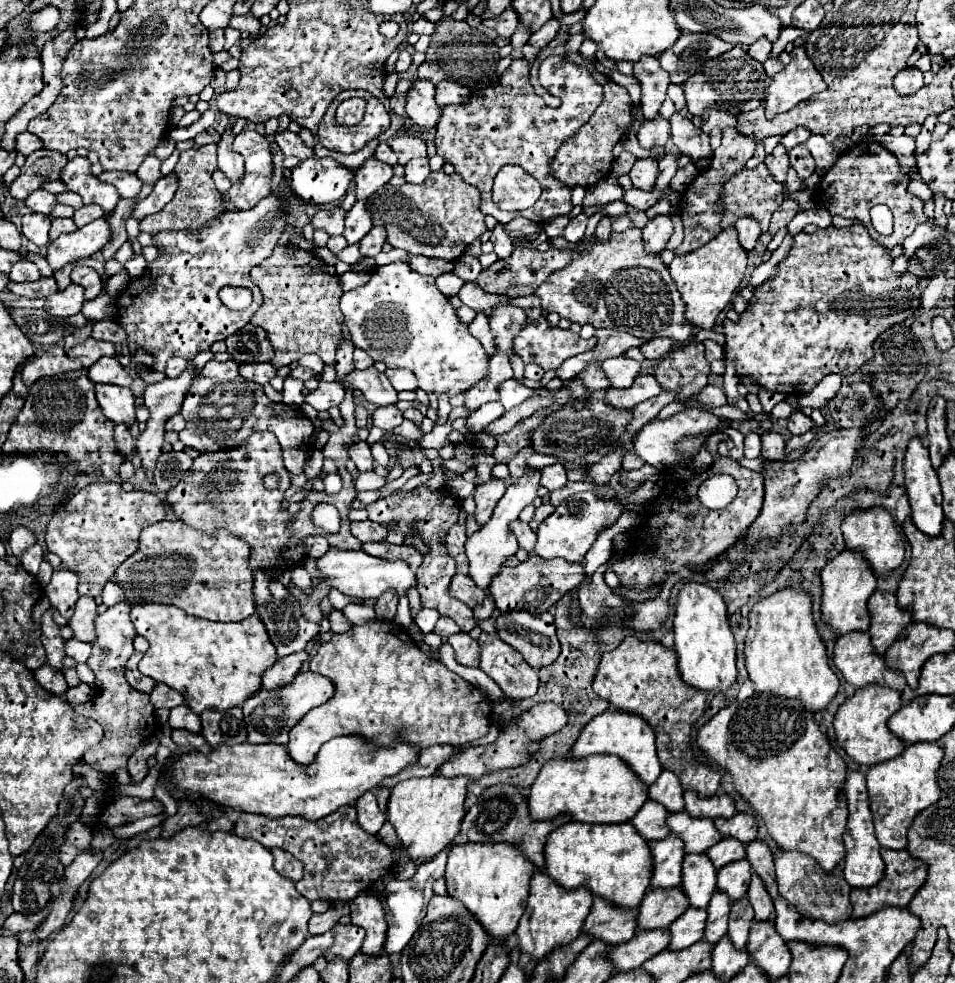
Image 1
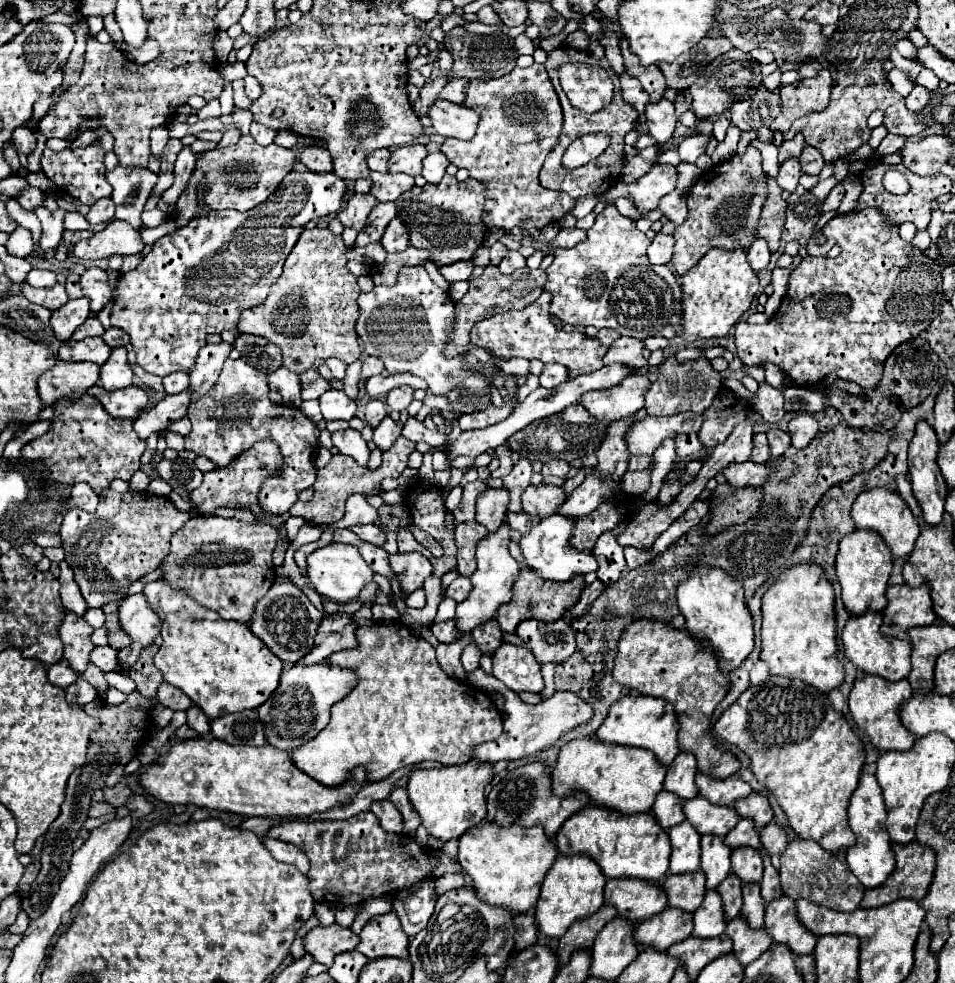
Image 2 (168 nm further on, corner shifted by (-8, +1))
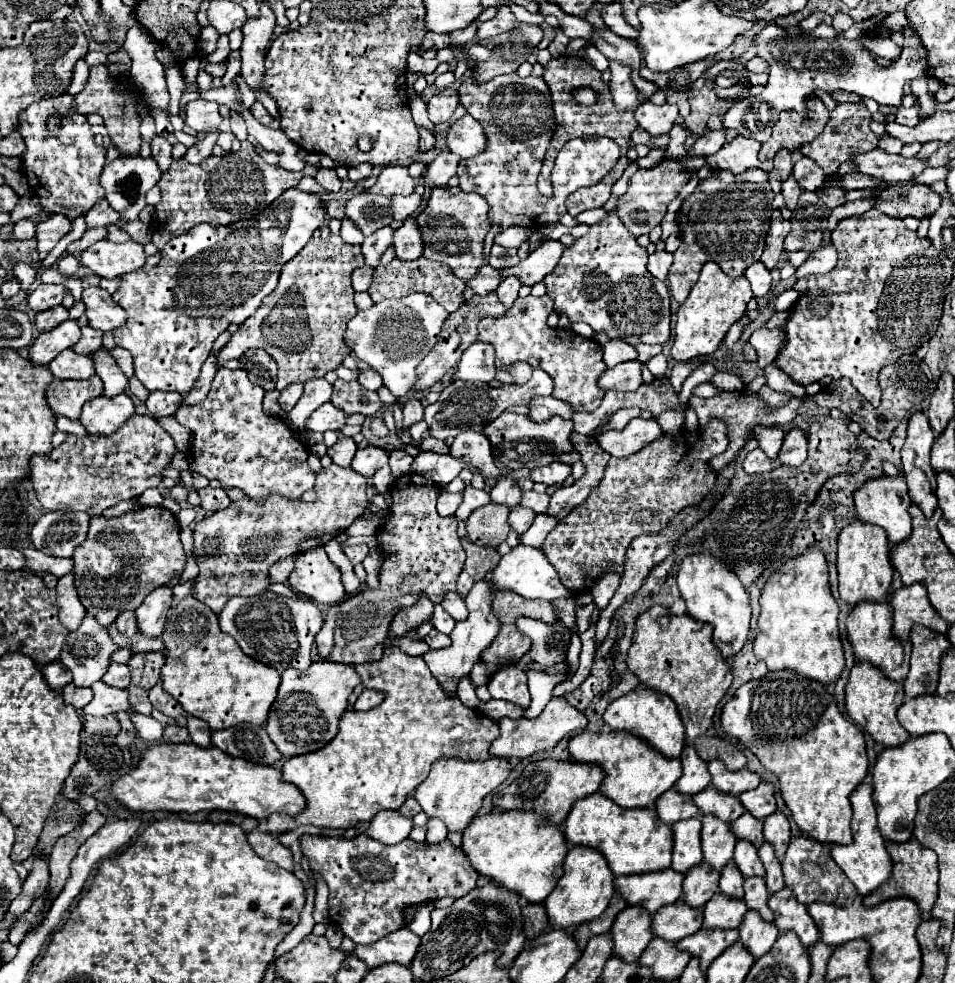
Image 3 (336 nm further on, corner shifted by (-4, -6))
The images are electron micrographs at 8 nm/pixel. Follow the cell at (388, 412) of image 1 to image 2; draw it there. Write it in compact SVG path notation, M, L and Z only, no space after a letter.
M389 416L381 420L381 424L373 430L373 442L381 452L387 452L395 440L401 436L401 422L393 422Z

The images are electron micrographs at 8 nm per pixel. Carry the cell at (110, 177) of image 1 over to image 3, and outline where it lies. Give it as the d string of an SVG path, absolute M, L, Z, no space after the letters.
M129 157L129 159L115 159L111 165L105 165L101 173L101 185L105 189L107 203L121 215L121 221L135 221L139 213L143 211L145 193L157 185L161 177L161 169L153 159L141 159L141 157Z

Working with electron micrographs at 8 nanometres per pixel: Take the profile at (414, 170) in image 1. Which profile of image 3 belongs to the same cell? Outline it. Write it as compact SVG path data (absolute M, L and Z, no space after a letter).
M443 151L443 153L437 155L435 161L431 161L427 165L427 173L421 177L421 181L425 185L447 185L447 181L457 171L457 163L459 163L457 155L453 155L449 151Z

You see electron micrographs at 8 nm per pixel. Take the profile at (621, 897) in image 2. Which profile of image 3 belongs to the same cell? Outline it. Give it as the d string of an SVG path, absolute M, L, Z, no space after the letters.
M665 869L661 873L647 873L641 877L615 877L615 891L627 901L627 905L641 905L651 915L657 909L675 903L681 897L683 875Z

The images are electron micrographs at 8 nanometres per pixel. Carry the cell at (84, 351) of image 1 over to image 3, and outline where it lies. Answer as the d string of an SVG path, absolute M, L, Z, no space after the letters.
M65 349L63 353L59 353L47 367L57 379L89 379L91 375L95 375L93 357L79 355L73 349Z

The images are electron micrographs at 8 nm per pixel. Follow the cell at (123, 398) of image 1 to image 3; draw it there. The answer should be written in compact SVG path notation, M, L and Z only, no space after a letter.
M121 393L117 397L95 397L83 405L81 423L93 435L113 433L119 425L123 425L135 413L135 405L129 395Z

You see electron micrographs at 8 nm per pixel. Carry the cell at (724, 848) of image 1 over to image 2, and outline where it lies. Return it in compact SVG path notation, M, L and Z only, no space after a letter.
M741 818L739 824L729 830L729 834L725 836L725 844L731 848L739 848L739 846L751 846L761 850L761 842L759 842L759 832L753 824L753 820L749 818Z

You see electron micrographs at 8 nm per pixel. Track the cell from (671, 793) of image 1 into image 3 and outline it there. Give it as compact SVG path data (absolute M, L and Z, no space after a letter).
M689 745L683 749L679 759L683 765L683 775L677 779L673 789L677 789L679 793L685 793L685 795L695 795L695 793L703 791L711 781L709 771L707 771L707 763L701 761L697 757L695 749Z

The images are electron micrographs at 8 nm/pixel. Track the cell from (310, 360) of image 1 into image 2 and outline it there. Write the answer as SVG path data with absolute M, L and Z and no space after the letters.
M329 358L329 360L325 360L325 364L331 368L331 374L333 374L337 380L343 380L343 378L345 378L345 370L347 370L347 364L345 364L345 362L335 360L335 358Z

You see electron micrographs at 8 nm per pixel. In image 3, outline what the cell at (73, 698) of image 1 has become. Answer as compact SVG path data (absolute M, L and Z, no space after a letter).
M69 683L63 689L65 705L73 705L75 709L83 709L91 699L93 699L93 693L91 693L89 687L75 687L73 683Z

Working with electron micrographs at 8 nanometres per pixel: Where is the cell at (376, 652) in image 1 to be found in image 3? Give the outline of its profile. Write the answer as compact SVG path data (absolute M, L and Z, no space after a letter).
M385 647L385 655L379 661L355 665L361 681L367 689L385 693L381 705L369 711L347 709L341 715L339 731L329 745L317 753L305 753L301 757L291 757L283 763L283 781L297 785L305 799L307 809L299 815L274 813L267 819L269 833L285 833L299 825L319 825L319 827L351 827L357 821L371 821L375 813L383 809L399 809L401 803L415 791L415 787L425 781L431 765L437 759L461 759L461 761L485 761L489 757L489 745L499 737L497 721L485 717L479 709L469 709L461 705L457 697L445 697L445 691L437 685L437 679L429 673L423 657L411 657L397 647Z

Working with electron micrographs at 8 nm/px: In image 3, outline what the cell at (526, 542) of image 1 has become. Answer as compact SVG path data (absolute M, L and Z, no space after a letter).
M517 505L517 507L511 509L507 521L509 521L511 531L515 531L517 535L521 535L521 533L525 533L525 531L531 527L533 519L535 519L535 513L533 513L531 509L525 509L525 507Z

